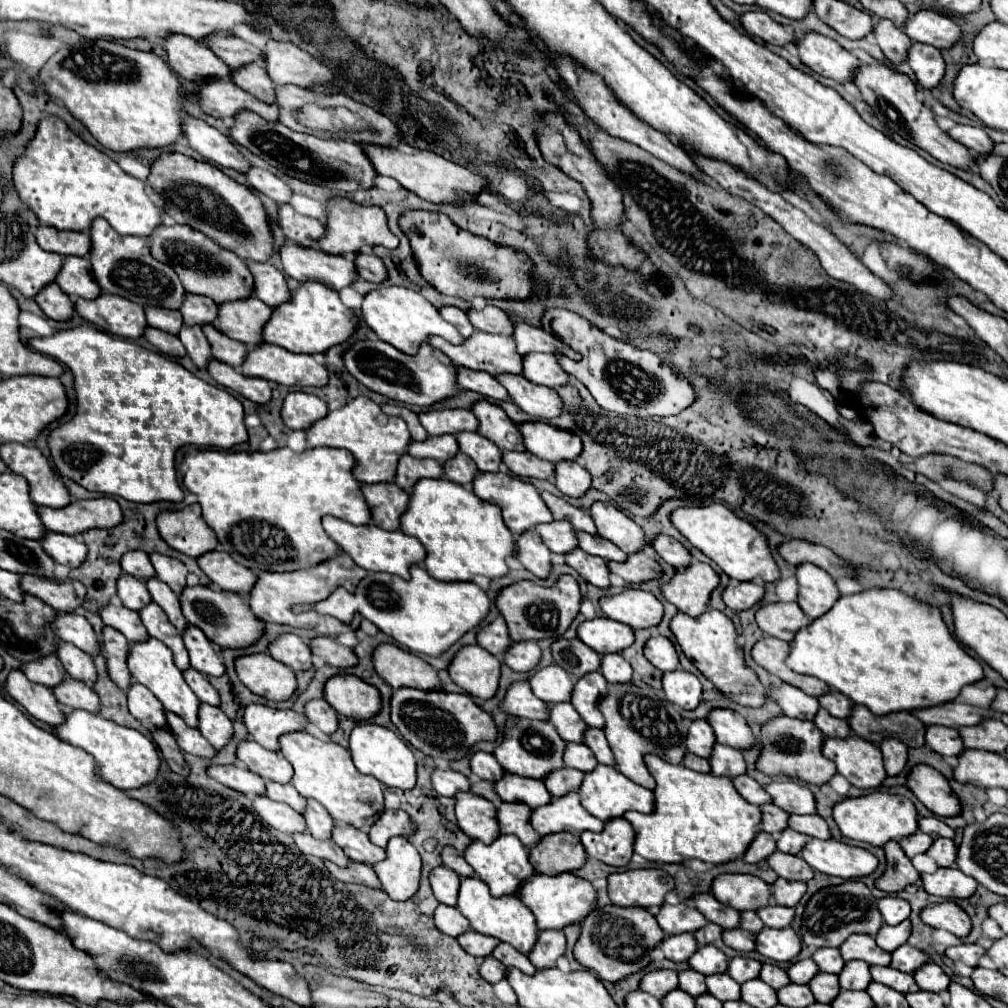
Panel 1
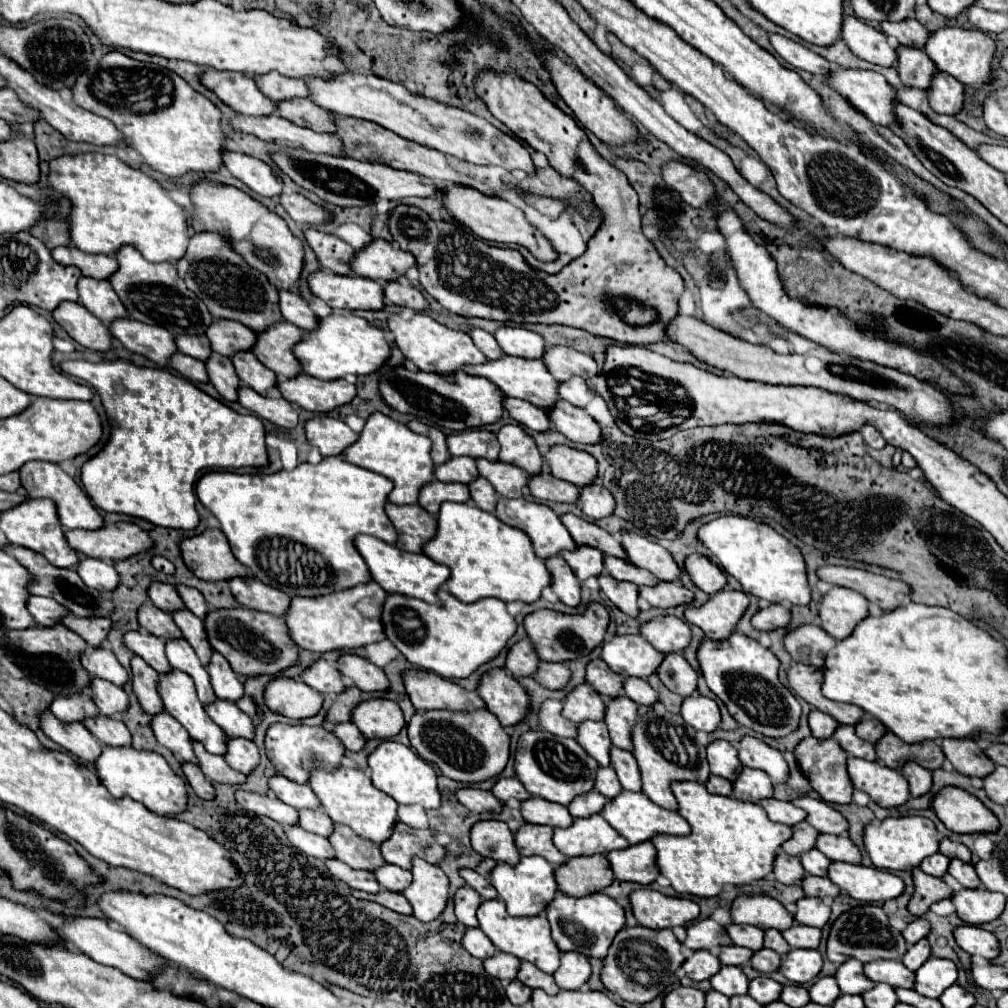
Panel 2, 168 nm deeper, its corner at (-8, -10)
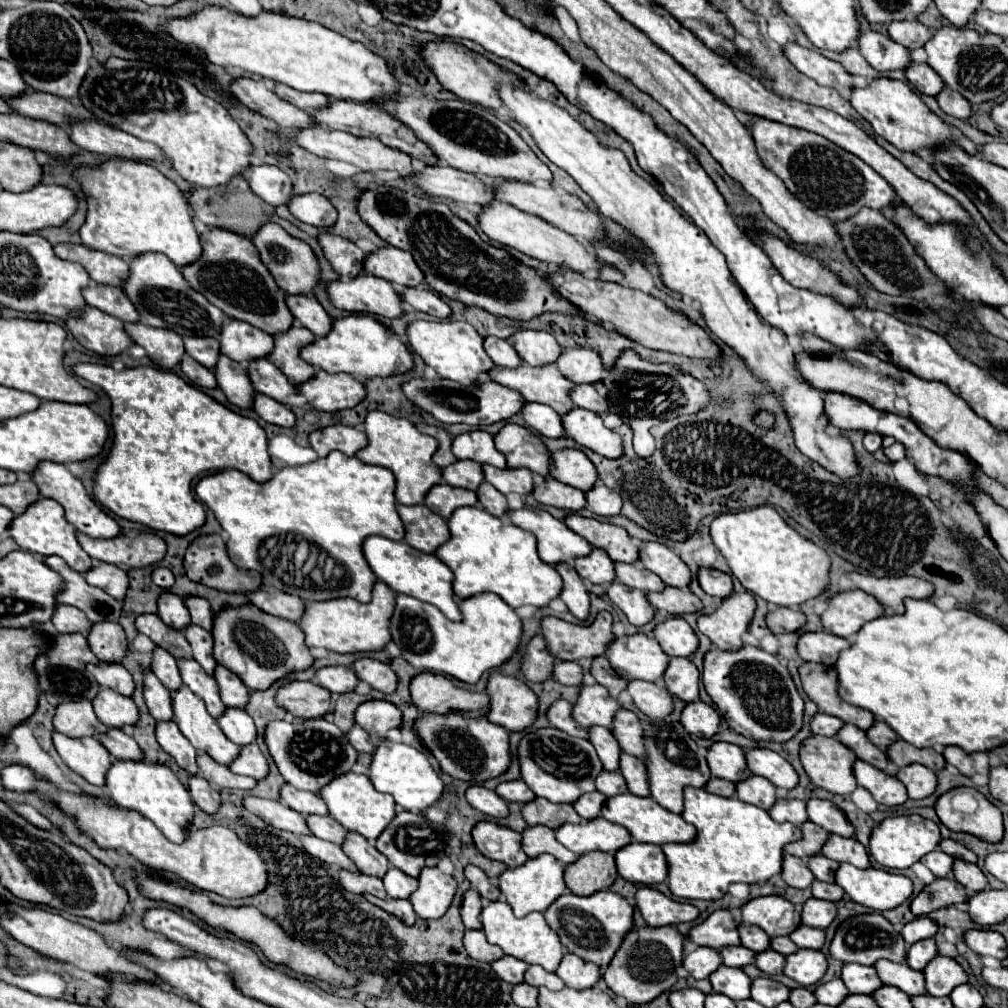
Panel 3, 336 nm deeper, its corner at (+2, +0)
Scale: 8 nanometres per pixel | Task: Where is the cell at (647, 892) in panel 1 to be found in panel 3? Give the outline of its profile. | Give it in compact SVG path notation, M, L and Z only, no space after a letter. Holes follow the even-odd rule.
M643 886L635 894L637 908L649 926L667 926L679 922L691 922L699 916L699 910L689 902L677 902L667 898L655 888Z

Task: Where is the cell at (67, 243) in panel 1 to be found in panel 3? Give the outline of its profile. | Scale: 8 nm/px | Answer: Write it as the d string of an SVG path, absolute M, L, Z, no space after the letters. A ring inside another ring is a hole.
M57 244L57 246L53 246L53 250L63 260L79 262L91 274L91 280L95 280L95 282L119 286L123 282L123 278L127 278L125 274L129 272L129 268L123 258L91 250L83 244Z

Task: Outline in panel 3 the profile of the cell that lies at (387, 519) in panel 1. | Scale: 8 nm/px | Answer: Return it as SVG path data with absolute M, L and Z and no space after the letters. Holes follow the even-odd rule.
M397 504L397 512L405 524L403 540L415 550L433 554L437 546L441 546L449 538L447 522L439 514L431 512L425 504Z

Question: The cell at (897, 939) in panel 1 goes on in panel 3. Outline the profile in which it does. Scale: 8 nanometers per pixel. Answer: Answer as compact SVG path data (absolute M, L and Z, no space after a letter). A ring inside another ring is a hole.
M925 938L913 946L909 946L905 954L905 964L911 966L913 970L923 970L925 964L937 954L937 946L933 938Z

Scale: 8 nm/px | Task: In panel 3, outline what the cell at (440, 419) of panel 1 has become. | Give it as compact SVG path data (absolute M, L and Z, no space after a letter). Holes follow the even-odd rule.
M483 430L463 432L453 438L453 454L457 458L469 458L479 464L491 464L505 468L505 456L501 456L493 444L493 436Z

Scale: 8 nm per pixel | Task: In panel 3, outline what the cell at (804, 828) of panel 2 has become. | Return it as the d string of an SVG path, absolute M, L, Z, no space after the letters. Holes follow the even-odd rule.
M809 820L801 824L801 832L803 832L801 842L791 842L789 846L785 846L785 852L793 854L793 856L799 856L799 858L807 858L807 856L819 854L823 842L829 836L829 832L823 830L821 826L813 824L813 822L809 822Z

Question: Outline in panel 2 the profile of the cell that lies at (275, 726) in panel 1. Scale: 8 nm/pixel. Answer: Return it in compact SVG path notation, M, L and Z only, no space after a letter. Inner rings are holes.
M273 724L267 730L265 738L267 758L273 762L281 776L295 780L297 784L307 784L313 768L323 768L333 772L341 766L345 756L345 746L335 738L335 734L327 732L321 726L305 726L305 724Z

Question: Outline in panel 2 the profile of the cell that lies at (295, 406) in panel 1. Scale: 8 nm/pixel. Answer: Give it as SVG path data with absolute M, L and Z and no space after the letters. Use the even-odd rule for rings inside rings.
M327 414L311 418L305 424L305 430L309 444L319 448L321 456L341 456L343 450L359 440L359 434L355 434L345 422Z

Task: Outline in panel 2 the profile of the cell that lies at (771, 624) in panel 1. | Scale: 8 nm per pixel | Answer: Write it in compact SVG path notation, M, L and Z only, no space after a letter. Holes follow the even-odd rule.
M801 626L791 630L785 638L787 652L795 658L795 662L811 664L821 668L831 648L835 648L835 640L819 626Z

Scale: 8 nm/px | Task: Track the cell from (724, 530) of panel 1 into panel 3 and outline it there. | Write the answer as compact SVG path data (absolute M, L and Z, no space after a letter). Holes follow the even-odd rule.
M771 506L719 514L711 522L709 534L715 548L727 560L733 576L745 586L747 592L767 602L797 608L809 598L819 596L827 586L829 556L787 526Z

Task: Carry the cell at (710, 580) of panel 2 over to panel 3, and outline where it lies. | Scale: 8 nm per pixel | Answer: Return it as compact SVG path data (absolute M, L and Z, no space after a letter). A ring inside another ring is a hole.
M699 568L697 582L709 596L715 596L715 598L725 598L733 590L731 576L713 568Z

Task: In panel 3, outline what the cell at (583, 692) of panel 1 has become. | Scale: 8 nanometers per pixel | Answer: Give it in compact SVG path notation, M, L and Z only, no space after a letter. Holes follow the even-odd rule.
M627 708L617 710L617 714L613 718L613 730L611 732L617 738L617 742L619 742L623 752L633 754L637 758L645 756L645 750L643 750L643 728L641 728L639 718L631 710L627 710Z

